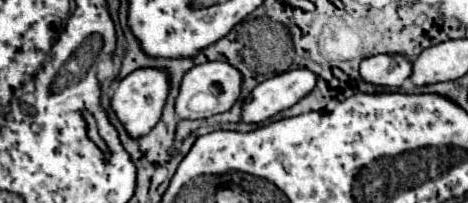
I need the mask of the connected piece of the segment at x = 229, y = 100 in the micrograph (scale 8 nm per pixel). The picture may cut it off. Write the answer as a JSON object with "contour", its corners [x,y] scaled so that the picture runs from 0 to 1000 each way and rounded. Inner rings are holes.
{"contour":[[[432,310],[410,330],[385,419],[376,488],[376,557],[385,586],[436,586],[466,557],[483,557],[513,478],[517,360],[491,310]]]}

